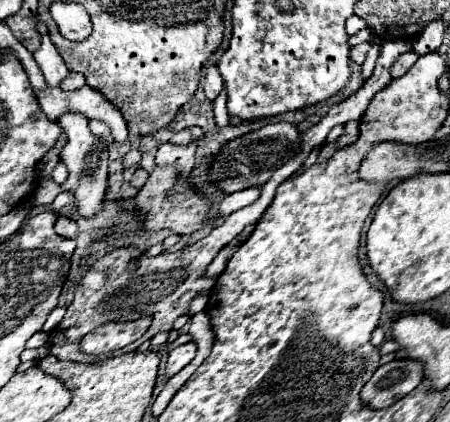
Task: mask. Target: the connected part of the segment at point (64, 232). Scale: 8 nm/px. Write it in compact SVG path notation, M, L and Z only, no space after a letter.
M60 216L58 220L56 220L56 232L60 234L60 236L64 236L64 238L76 238L78 236L78 226L76 226L76 222L74 220L70 220L70 218L66 218L66 216Z

